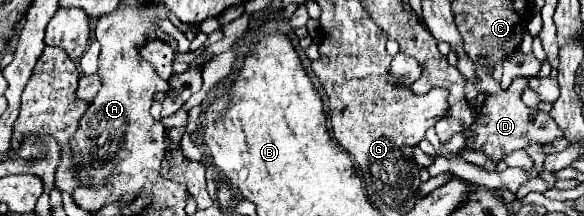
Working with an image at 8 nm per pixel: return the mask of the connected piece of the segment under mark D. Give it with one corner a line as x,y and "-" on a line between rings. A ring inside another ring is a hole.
474,61
474,65
476,65
476,73
480,73
480,91
486,93
488,97
484,101
482,115
476,117
474,125
468,129
468,135
470,135
468,145
472,149
484,151
488,157
494,159
494,163
498,163
504,153
512,153
516,149
524,149
524,147
534,145
534,143
546,145
546,143
552,143
554,139
564,137
562,129
554,125
554,121
552,121
552,117
548,117
548,113
526,107
522,103
520,95
522,95
522,89
526,85
526,81
522,77
514,79
514,83
510,85
508,91
502,91
500,83
494,81
494,77
490,73
484,73
484,61
-
474,131
476,131
476,141
472,137

